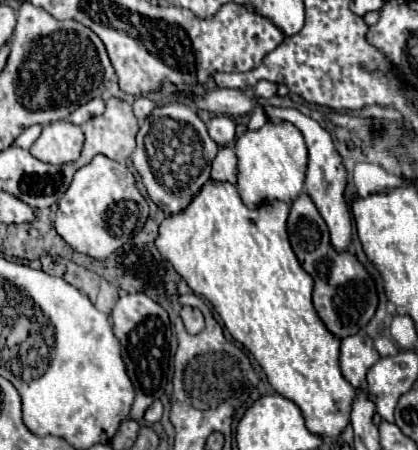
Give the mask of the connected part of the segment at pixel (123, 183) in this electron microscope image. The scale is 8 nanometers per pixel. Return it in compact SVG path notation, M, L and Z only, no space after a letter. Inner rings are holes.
M95 155L75 173L69 189L59 199L55 229L75 251L93 259L105 259L143 229L147 215L149 205L139 193L131 171L105 155Z

